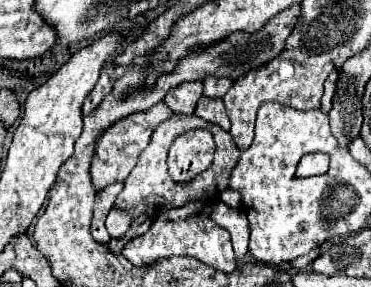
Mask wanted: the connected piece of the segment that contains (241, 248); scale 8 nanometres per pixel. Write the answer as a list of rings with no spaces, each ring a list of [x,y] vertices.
[[[215,203],[211,211],[211,219],[229,231],[233,249],[235,249],[235,259],[241,259],[241,253],[247,253],[247,241],[249,241],[249,223],[245,219],[245,211],[227,207],[225,203]]]

